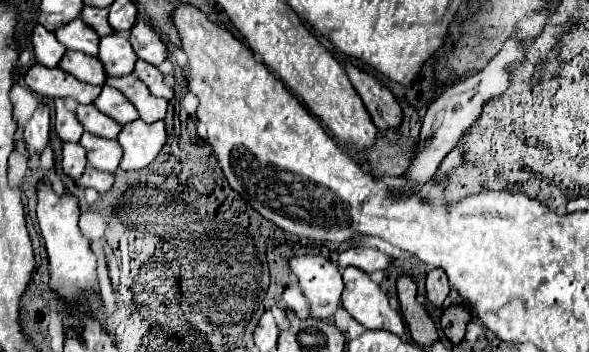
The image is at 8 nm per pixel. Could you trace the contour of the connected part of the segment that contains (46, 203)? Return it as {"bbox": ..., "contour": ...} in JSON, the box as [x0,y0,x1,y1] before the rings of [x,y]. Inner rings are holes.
{"bbox":[36,180,98,302],"contour":[[[40,180],[36,184],[36,190],[38,190],[38,204],[36,204],[38,226],[40,226],[42,238],[46,242],[48,258],[50,258],[49,286],[66,302],[72,302],[74,298],[80,298],[86,290],[98,288],[98,274],[96,274],[98,262],[94,252],[90,250],[90,240],[84,238],[78,228],[78,218],[80,218],[78,198],[68,192],[58,196],[52,184],[46,180]]]}

